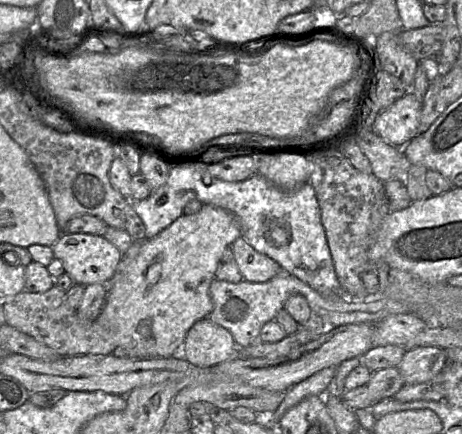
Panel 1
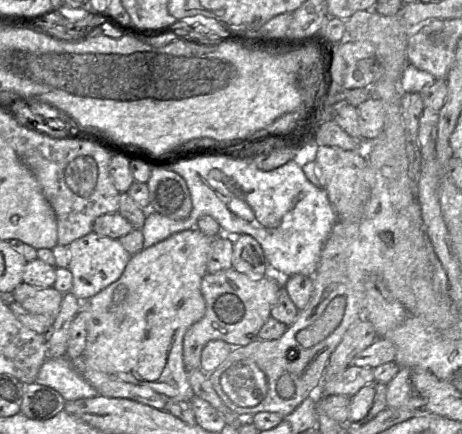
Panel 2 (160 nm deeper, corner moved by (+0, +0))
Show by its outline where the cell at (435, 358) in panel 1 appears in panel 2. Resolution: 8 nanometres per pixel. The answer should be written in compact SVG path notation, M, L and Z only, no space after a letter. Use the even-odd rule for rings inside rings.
M399 368L396 375L387 384L387 407L424 409L425 399L413 385L407 368Z

